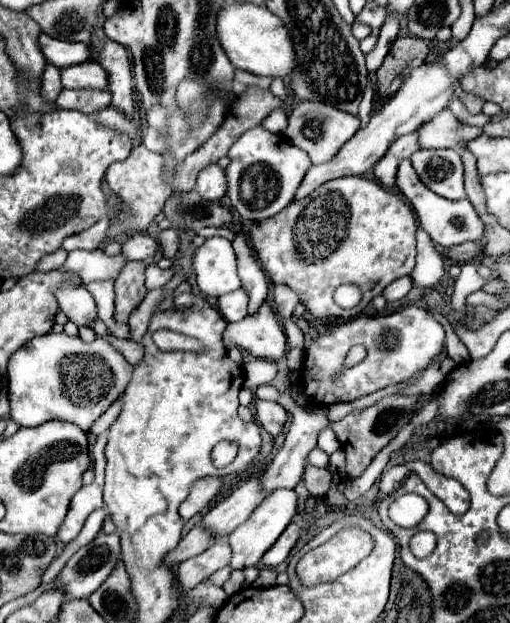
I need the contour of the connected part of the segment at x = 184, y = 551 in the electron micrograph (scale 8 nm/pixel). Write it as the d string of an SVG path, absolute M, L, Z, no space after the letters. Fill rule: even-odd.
M193 527L193 529L179 541L179 545L177 545L171 553L165 555L163 563L169 565L169 567L175 567L175 565L179 565L179 563L185 561L185 559L203 553L203 551L205 551L209 545L213 545L213 543L215 543L215 537L213 537L213 535L205 533L205 531L199 529L199 527Z

